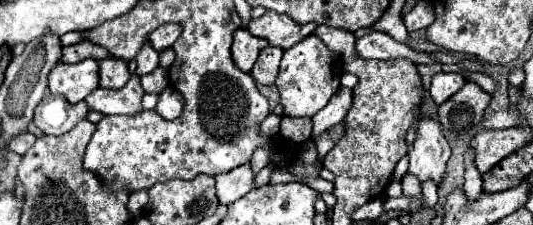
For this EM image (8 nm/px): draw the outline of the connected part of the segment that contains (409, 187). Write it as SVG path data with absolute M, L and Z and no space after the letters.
M404 175L402 177L402 193L406 195L406 197L414 197L414 199L418 199L422 205L424 205L424 201L422 201L422 197L420 197L420 183L418 183L418 179L412 175Z

